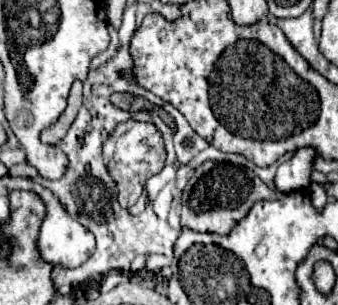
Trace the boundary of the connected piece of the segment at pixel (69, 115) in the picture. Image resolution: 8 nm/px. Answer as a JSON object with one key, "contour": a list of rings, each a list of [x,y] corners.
{"contour":[[[81,80],[73,82],[67,108],[61,112],[61,116],[57,118],[57,122],[53,122],[49,128],[45,128],[41,132],[41,142],[45,142],[45,144],[57,144],[65,136],[65,132],[69,130],[69,126],[73,124],[73,120],[75,120],[75,116],[77,116],[77,112],[81,108],[81,98],[83,98],[81,90],[83,90],[83,82]]]}

